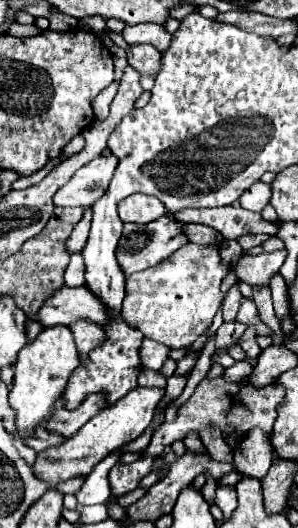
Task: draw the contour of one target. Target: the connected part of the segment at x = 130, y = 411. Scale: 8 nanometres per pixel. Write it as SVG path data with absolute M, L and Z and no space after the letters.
M135 388L135 392L129 392L115 404L115 408L103 408L97 416L93 416L75 436L65 438L59 446L51 446L37 454L37 460L33 464L33 472L39 480L45 480L49 484L59 484L69 478L85 478L91 474L91 470L107 458L113 450L121 448L123 444L129 444L131 440L139 438L143 430L153 420L153 410L157 402L163 398L165 390L161 388Z

